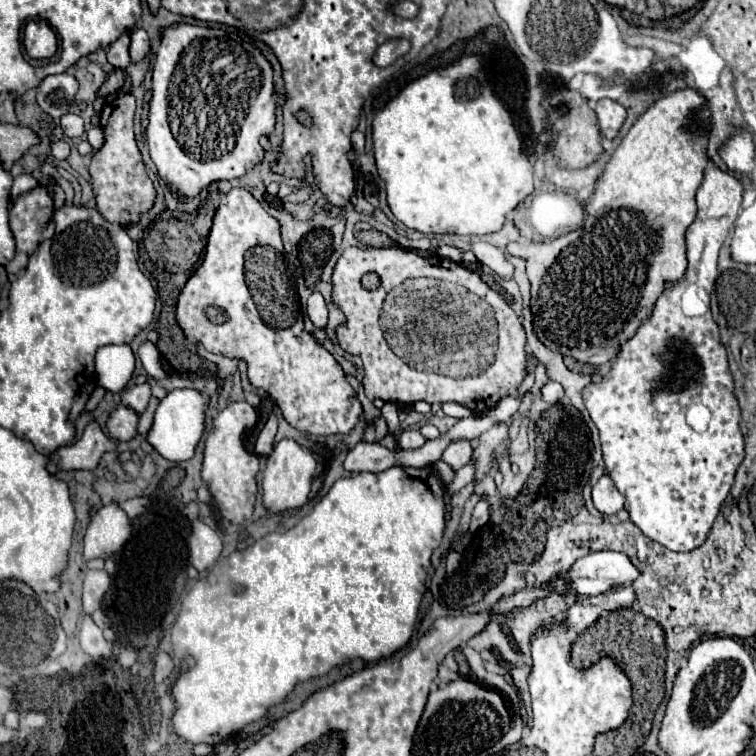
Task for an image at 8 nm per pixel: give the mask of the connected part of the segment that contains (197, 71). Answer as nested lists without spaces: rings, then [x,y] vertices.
[[[173,24],[163,32],[161,46],[157,50],[157,58],[153,64],[153,96],[149,106],[149,126],[145,130],[147,134],[147,146],[153,164],[157,166],[159,176],[171,184],[177,192],[181,192],[185,198],[197,196],[205,186],[209,186],[215,180],[233,180],[241,178],[245,172],[249,172],[253,166],[257,166],[263,160],[263,148],[259,144],[259,136],[269,136],[275,130],[275,106],[277,106],[277,94],[273,90],[273,70],[271,64],[265,60],[265,56],[257,50],[257,46],[247,40],[245,36],[237,34],[233,28],[227,26],[193,26],[193,24]]]

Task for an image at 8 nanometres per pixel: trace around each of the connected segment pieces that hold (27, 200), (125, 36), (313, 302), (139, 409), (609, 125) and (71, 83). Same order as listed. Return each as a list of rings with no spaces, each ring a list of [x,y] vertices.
[[[39,182],[33,190],[13,200],[9,224],[17,240],[17,254],[7,264],[9,274],[19,274],[21,270],[25,270],[31,252],[41,242],[41,232],[51,218],[53,218],[53,198],[49,194],[47,182]]]
[[[123,32],[107,50],[107,60],[119,68],[125,70],[131,66],[131,56],[129,56],[129,32]]]
[[[313,292],[307,300],[307,316],[309,320],[315,324],[315,328],[325,328],[327,324],[327,304],[325,304],[325,298],[319,294],[319,292]]]
[[[141,384],[141,386],[131,386],[131,388],[125,388],[121,392],[121,402],[123,406],[135,410],[137,414],[143,414],[147,404],[149,404],[149,398],[151,398],[151,388],[149,384]]]
[[[599,100],[595,106],[595,116],[603,138],[613,140],[625,120],[625,108],[613,100]]]
[[[55,74],[43,78],[37,88],[37,104],[51,118],[61,118],[69,112],[69,106],[79,90],[79,82],[71,74]]]

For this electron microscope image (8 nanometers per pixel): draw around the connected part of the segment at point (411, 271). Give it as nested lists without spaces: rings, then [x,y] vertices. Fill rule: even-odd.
[[[399,246],[393,248],[347,248],[341,258],[337,260],[333,268],[333,278],[331,278],[333,290],[331,298],[333,304],[345,314],[345,324],[335,328],[337,344],[349,352],[357,354],[363,360],[365,376],[363,376],[363,388],[367,398],[381,398],[385,402],[395,402],[395,404],[415,404],[417,400],[425,400],[429,404],[433,402],[457,402],[467,406],[473,412],[487,412],[493,408],[501,398],[517,394],[519,384],[525,378],[525,330],[521,326],[519,316],[511,310],[511,306],[503,300],[503,296],[495,290],[491,290],[483,278],[477,272],[471,272],[463,268],[461,264],[441,258],[437,254],[423,258],[413,250],[405,250]],[[367,272],[375,272],[381,278],[381,286],[373,292],[365,290],[361,286],[361,276]],[[409,276],[433,276],[439,280],[449,280],[457,282],[465,288],[469,288],[473,294],[485,298],[495,316],[497,316],[497,330],[499,330],[499,340],[497,340],[497,356],[493,364],[481,372],[481,376],[465,376],[461,380],[453,380],[449,376],[441,374],[431,374],[431,372],[417,372],[409,368],[399,356],[393,356],[391,348],[385,344],[383,332],[379,328],[379,314],[381,314],[381,304],[389,292],[389,288],[401,284],[401,280],[407,280]]]

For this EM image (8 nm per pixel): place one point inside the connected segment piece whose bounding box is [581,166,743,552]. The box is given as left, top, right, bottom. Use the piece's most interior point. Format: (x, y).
(674, 480)

